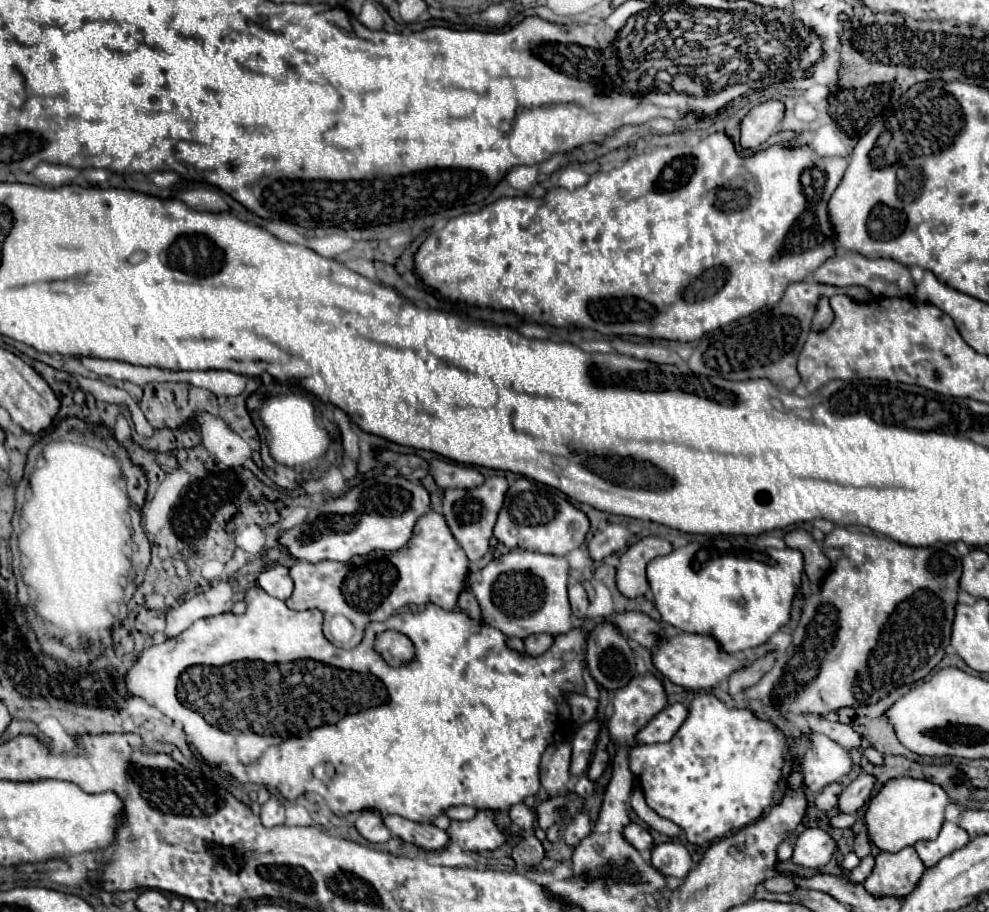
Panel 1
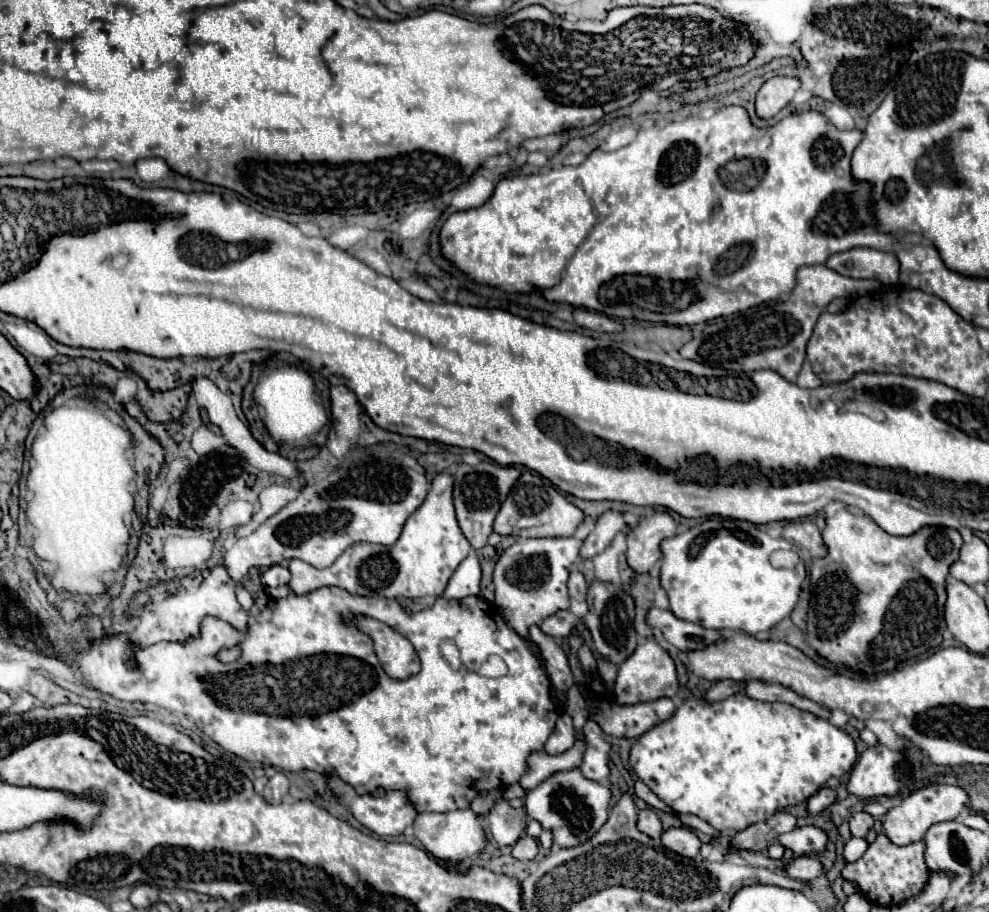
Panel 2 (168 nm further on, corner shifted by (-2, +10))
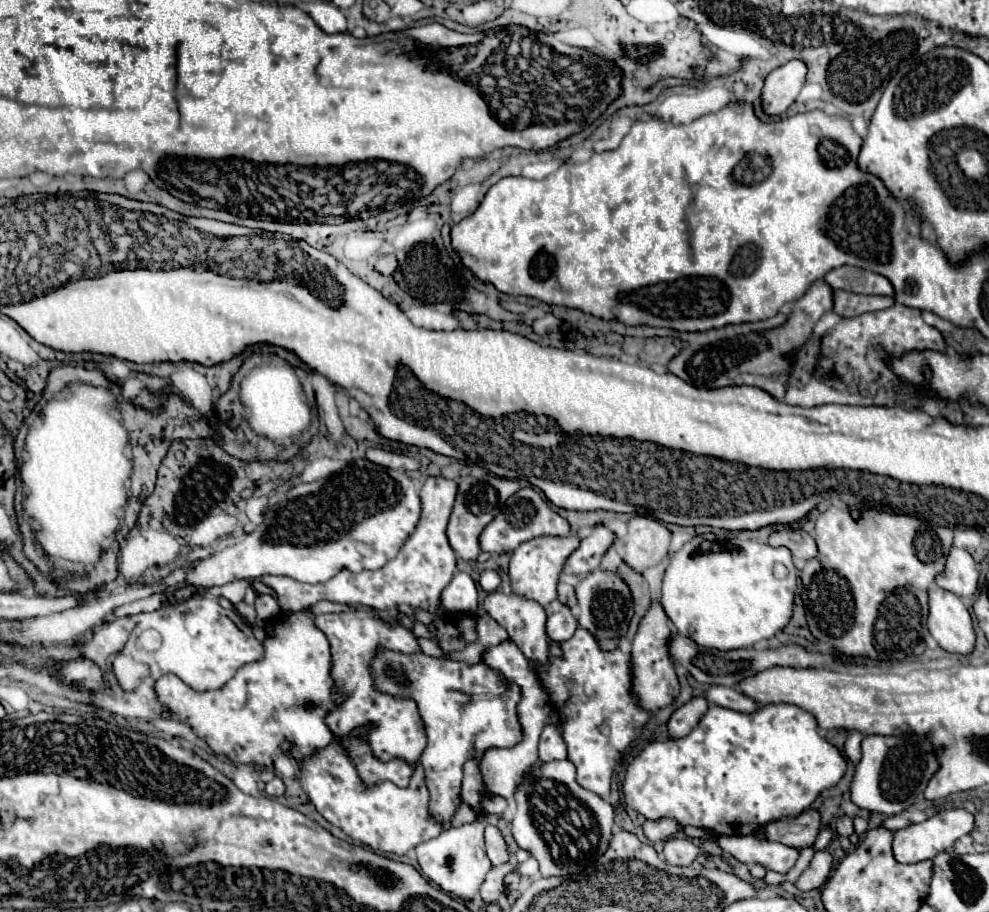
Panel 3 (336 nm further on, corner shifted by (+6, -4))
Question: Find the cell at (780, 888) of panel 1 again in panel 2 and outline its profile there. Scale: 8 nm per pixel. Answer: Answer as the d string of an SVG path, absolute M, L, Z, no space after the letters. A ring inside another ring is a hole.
M795 857L783 867L783 873L791 879L813 881L821 875L821 863L815 857Z

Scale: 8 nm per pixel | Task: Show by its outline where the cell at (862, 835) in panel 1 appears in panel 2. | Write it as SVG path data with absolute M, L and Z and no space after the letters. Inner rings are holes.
M853 813L849 817L849 827L851 827L851 833L853 837L867 837L869 829L873 827L873 817L869 813Z

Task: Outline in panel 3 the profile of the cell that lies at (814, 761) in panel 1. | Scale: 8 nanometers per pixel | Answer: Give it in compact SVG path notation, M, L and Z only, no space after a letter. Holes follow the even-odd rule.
M709 705L699 725L683 739L649 743L627 767L623 793L631 809L645 819L675 817L681 825L711 829L717 835L749 835L777 819L803 813L823 789L833 787L845 773L845 759L817 733L811 713L795 705L765 705L753 713L739 713Z

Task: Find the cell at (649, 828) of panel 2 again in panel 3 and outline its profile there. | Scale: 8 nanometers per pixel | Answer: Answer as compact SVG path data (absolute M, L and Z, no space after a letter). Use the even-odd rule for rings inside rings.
M663 817L663 819L655 819L655 821L645 821L643 823L643 831L645 831L649 841L669 839L671 835L675 835L681 829L683 829L683 825L677 819L671 819L671 817Z

